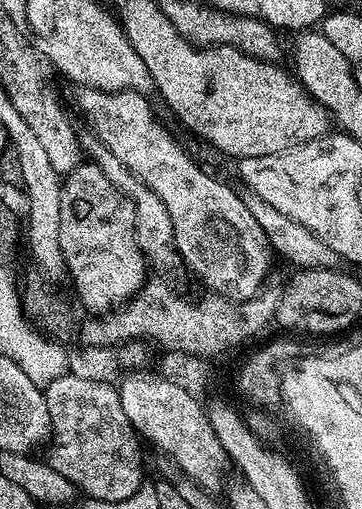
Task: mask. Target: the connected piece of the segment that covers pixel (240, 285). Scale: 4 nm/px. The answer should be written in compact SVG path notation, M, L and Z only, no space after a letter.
M94 87L84 88L80 92L81 95L81 111L83 114L89 118L89 123L93 126L93 131L98 135L100 142L104 146L109 148L115 157L119 157L119 161L123 161L126 167L141 180L145 186L149 187L156 193L159 197L159 201L163 201L163 205L167 205L167 213L171 213L171 221L173 222L173 241L175 244L175 251L178 251L179 254L185 258L185 263L206 283L208 290L210 292L216 293L218 295L227 295L230 299L250 299L252 295L257 294L261 290L263 284L266 282L265 279L269 275L269 266L272 265L273 259L275 260L275 252L272 247L269 246L269 239L263 233L263 229L259 225L259 221L255 221L253 216L253 208L248 202L244 203L231 188L228 187L225 183L220 183L213 175L208 175L205 171L200 171L197 168L197 163L193 159L188 159L185 156L185 151L180 147L179 144L173 143L173 139L168 135L167 132L161 128L160 123L157 121L156 117L153 116L153 107L149 104L149 95L142 93L140 91L97 91Z

